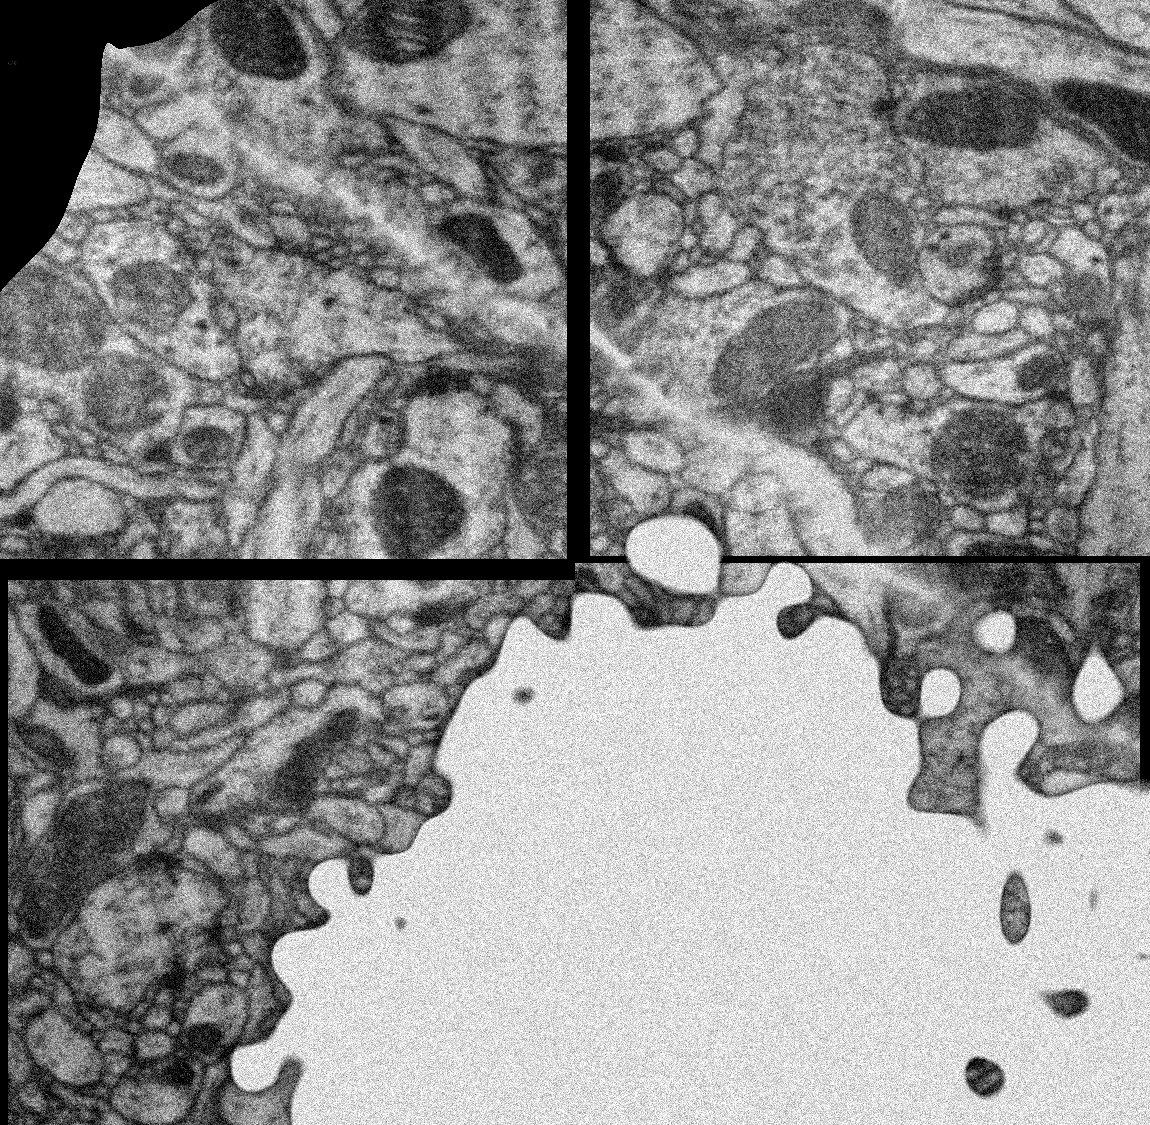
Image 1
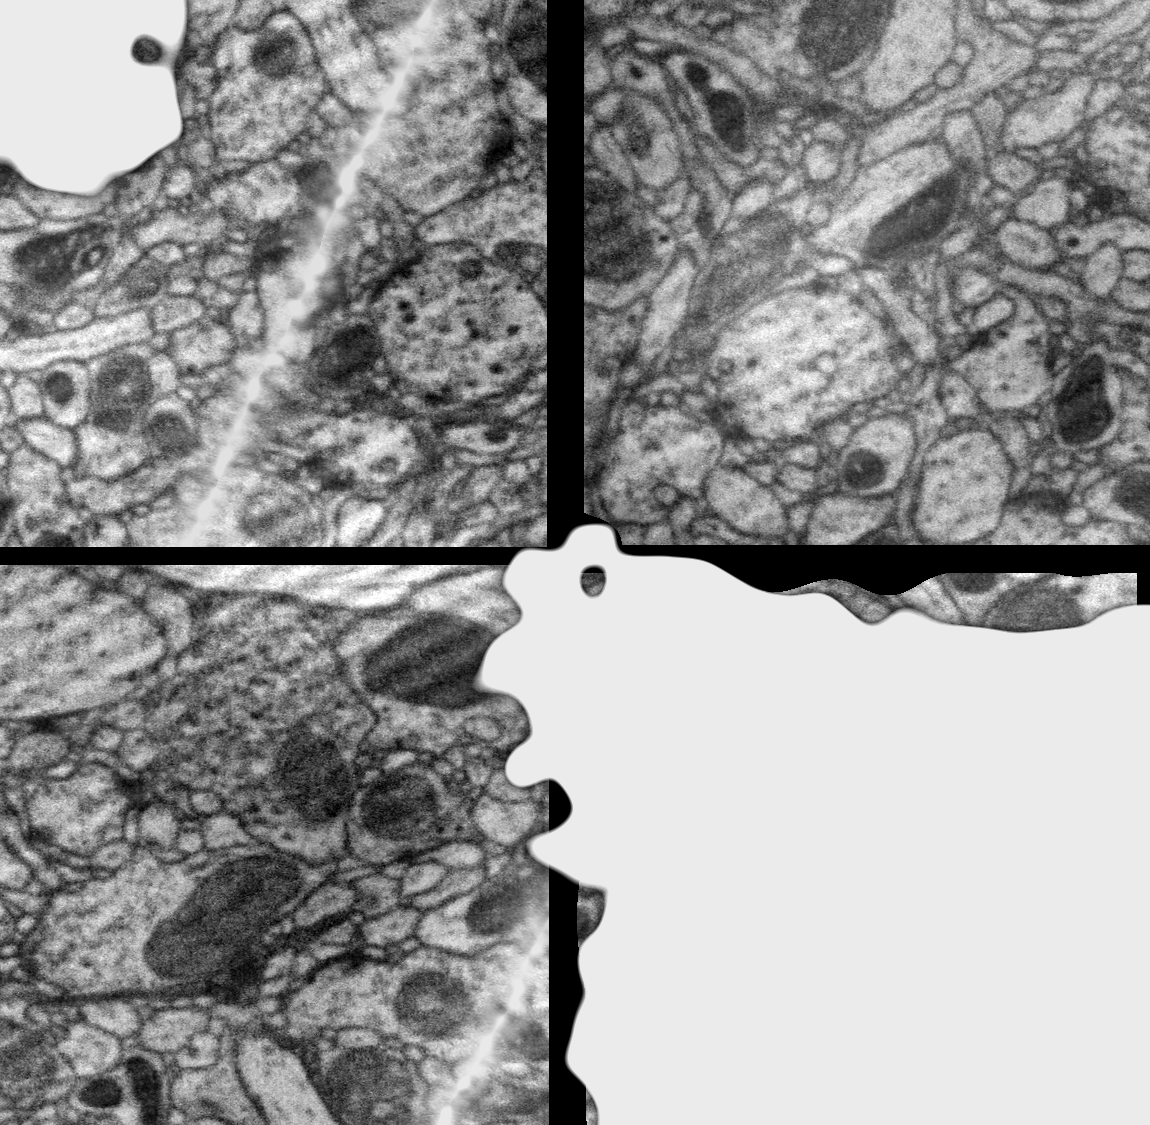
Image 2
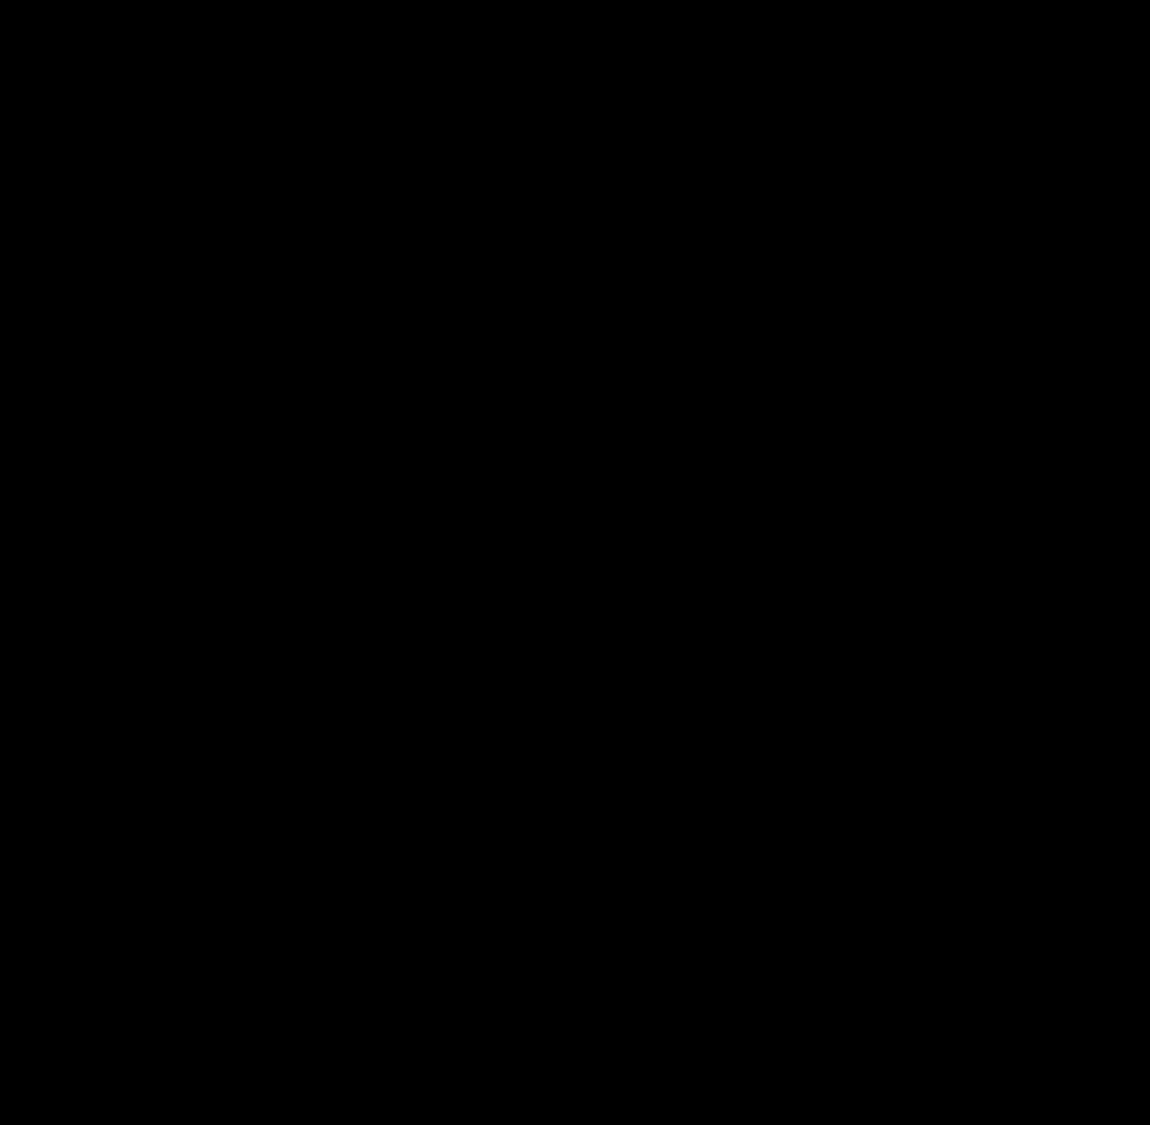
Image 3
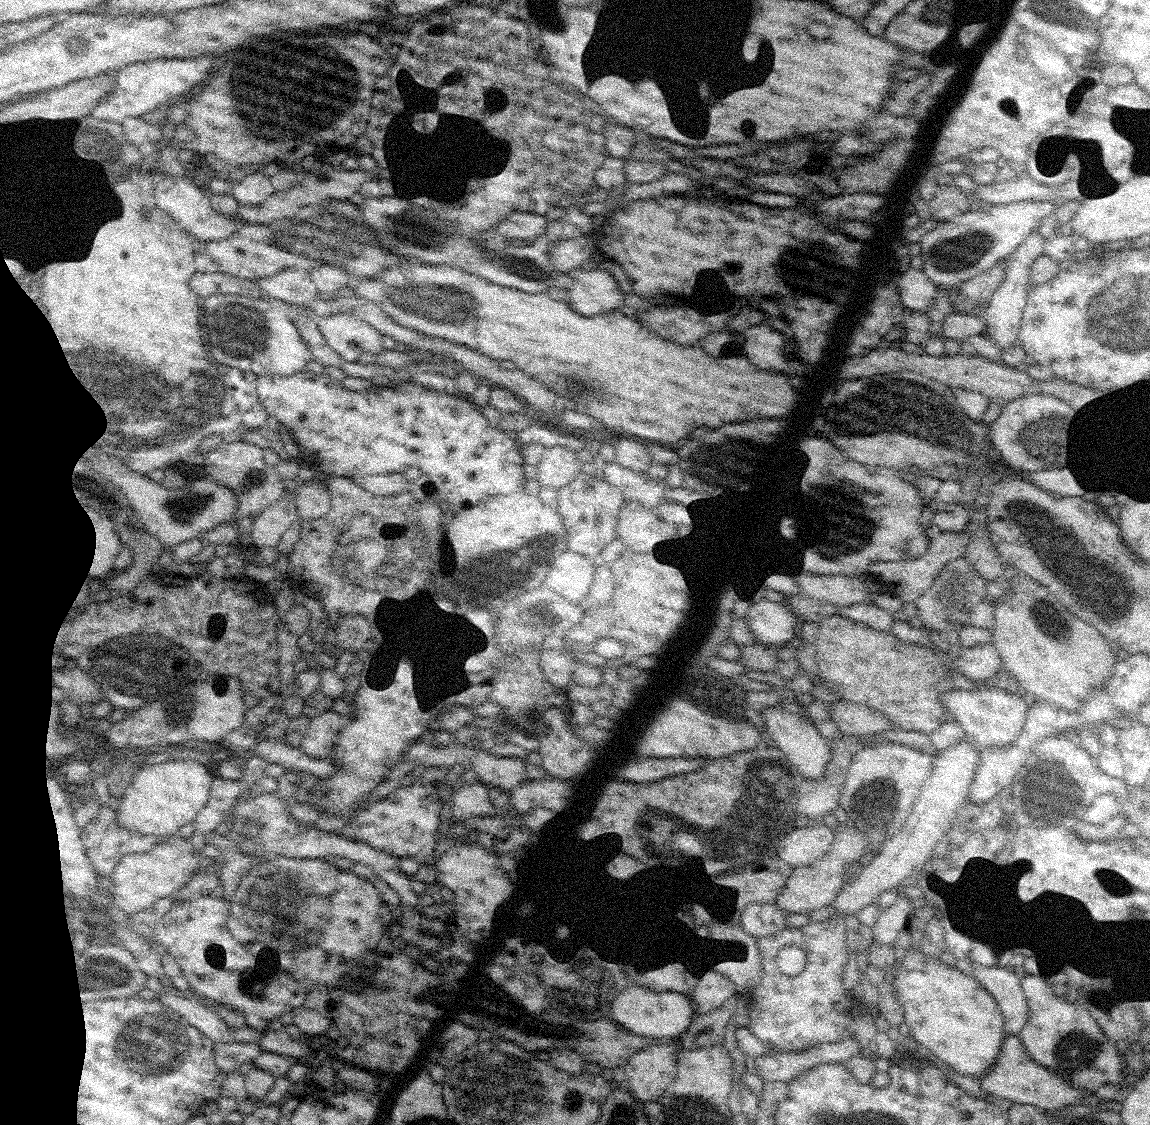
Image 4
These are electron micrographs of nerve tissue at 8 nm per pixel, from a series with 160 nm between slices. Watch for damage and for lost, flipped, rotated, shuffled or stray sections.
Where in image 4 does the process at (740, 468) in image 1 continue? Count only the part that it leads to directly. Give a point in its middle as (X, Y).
(559, 465)

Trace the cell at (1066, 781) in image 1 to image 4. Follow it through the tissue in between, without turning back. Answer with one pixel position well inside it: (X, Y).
(162, 798)

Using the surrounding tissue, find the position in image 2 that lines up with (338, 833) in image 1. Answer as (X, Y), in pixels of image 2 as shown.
(989, 247)

